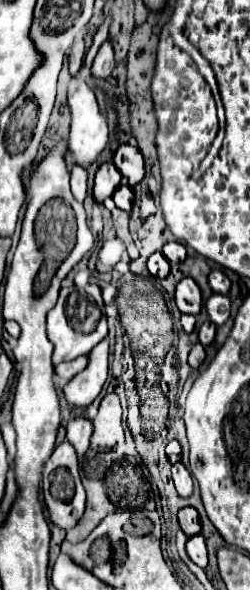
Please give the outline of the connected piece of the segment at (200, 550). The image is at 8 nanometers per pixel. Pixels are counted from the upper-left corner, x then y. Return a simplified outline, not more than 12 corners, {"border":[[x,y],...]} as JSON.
{"border":[[194,535],[186,543],[190,559],[198,567],[208,565],[206,543],[202,535]]}

